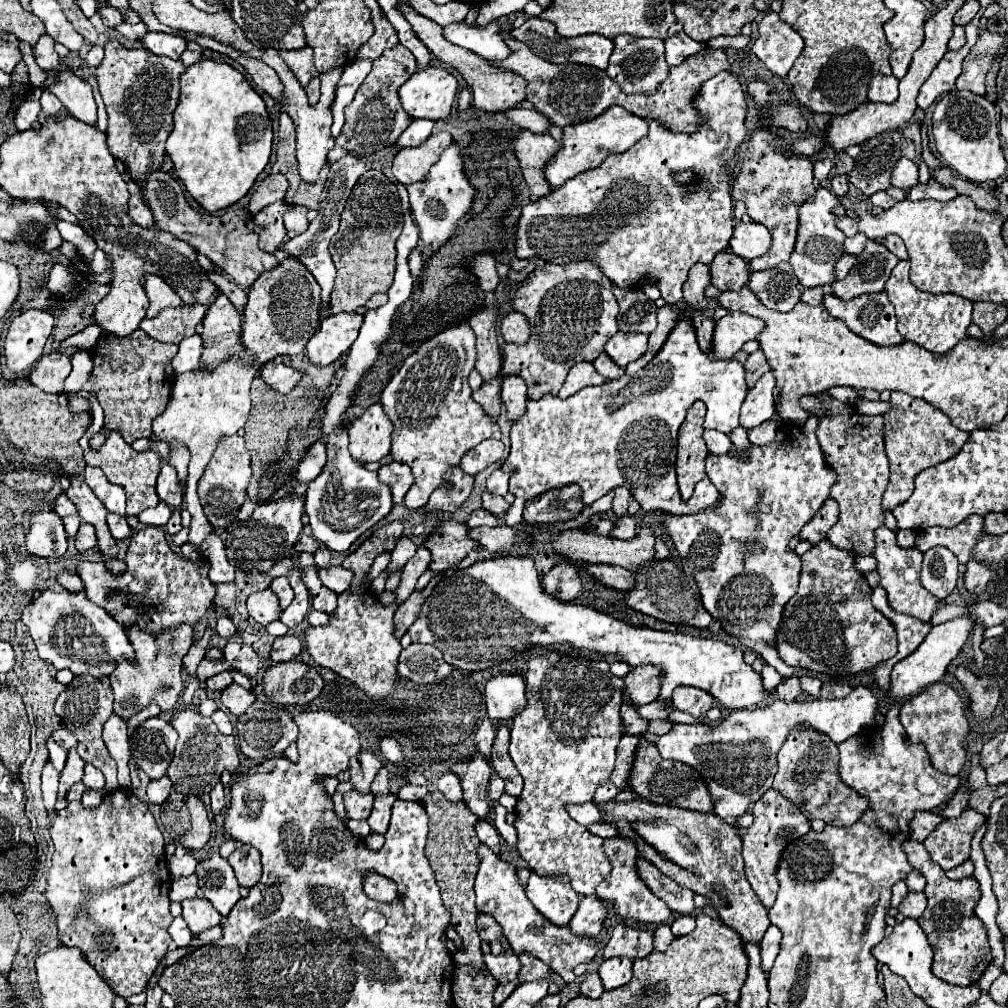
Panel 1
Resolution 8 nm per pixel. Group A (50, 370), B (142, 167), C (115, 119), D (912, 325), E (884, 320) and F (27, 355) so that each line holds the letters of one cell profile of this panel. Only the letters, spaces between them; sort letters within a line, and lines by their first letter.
A
B C
D
E
F

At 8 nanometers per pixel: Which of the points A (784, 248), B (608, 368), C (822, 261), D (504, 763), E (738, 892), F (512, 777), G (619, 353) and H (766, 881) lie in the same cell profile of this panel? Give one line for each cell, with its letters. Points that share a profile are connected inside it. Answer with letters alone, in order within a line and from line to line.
A
B
C
D F
E
G
H

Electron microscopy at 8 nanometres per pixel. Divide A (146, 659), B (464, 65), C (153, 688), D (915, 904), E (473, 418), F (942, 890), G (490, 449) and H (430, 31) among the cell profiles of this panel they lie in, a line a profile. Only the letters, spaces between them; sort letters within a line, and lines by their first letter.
A C
B H
D
E
F
G

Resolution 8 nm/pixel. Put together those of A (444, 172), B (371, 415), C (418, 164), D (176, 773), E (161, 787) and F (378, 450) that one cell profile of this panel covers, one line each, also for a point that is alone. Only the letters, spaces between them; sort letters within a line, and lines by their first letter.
A
B F
C
D
E

